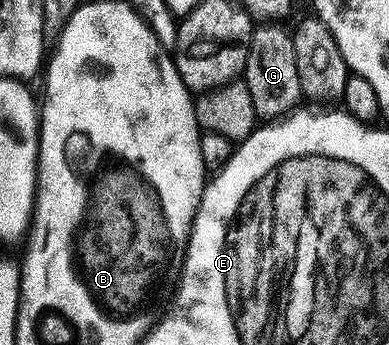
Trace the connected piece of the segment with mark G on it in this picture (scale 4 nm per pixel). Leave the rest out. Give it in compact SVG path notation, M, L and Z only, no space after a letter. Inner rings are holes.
M263 24L260 26L263 27L260 30L258 27L251 35L251 51L247 57L247 67L243 69L241 78L242 81L247 83L249 96L253 96L253 108L255 109L256 119L279 120L292 113L298 107L295 105L301 102L303 98L301 84L297 80L297 60L293 56L293 40L288 31L285 32L277 27L280 25Z

